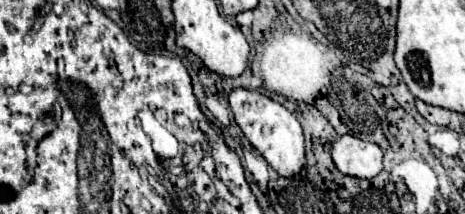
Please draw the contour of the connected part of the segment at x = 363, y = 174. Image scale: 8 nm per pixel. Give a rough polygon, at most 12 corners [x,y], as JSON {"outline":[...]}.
{"outline":[[342,136],[332,146],[336,168],[360,180],[382,170],[378,144]]}

